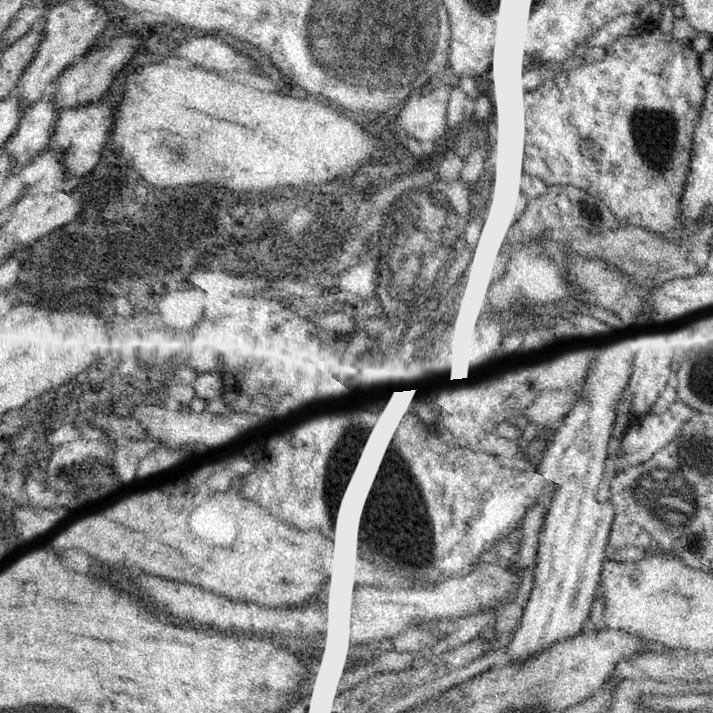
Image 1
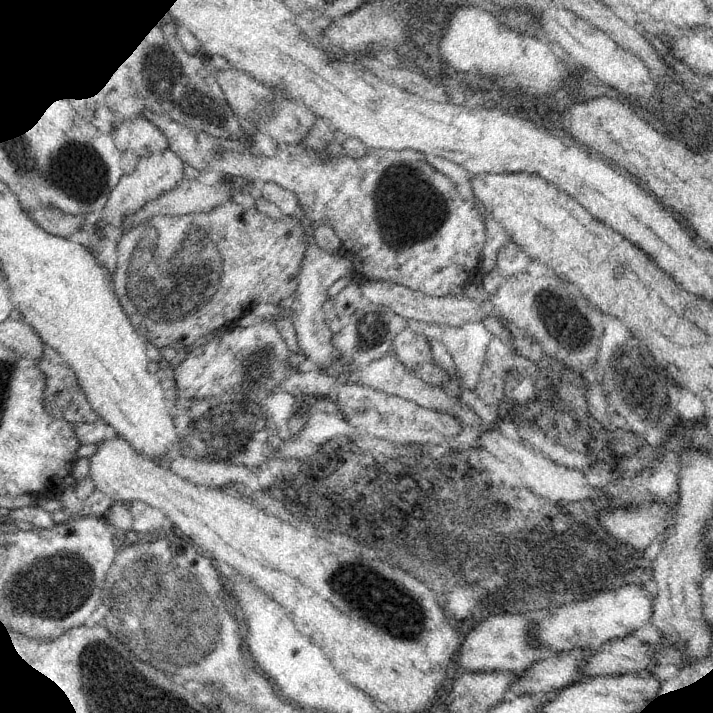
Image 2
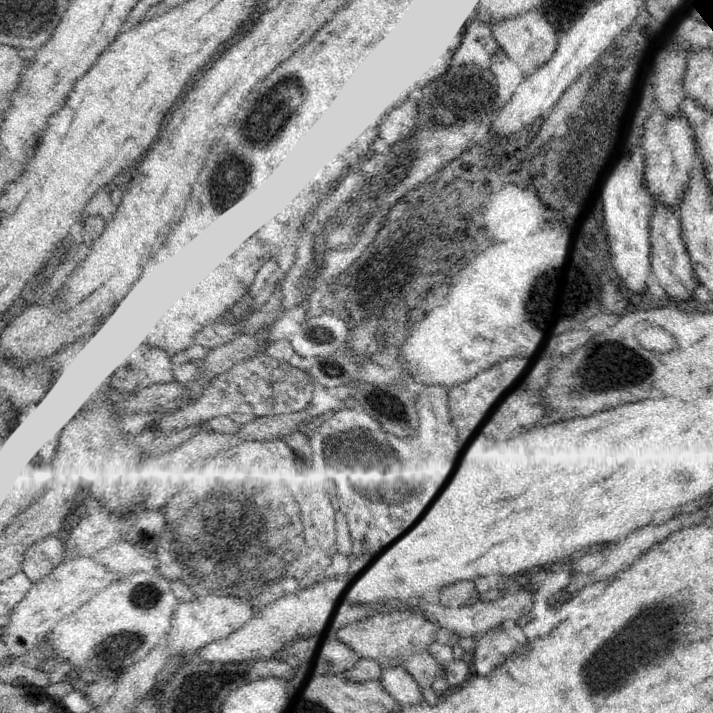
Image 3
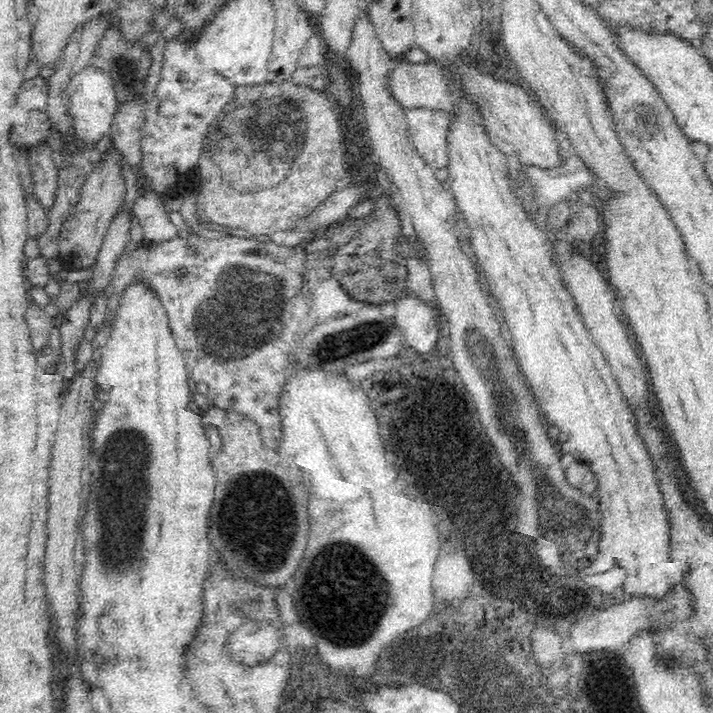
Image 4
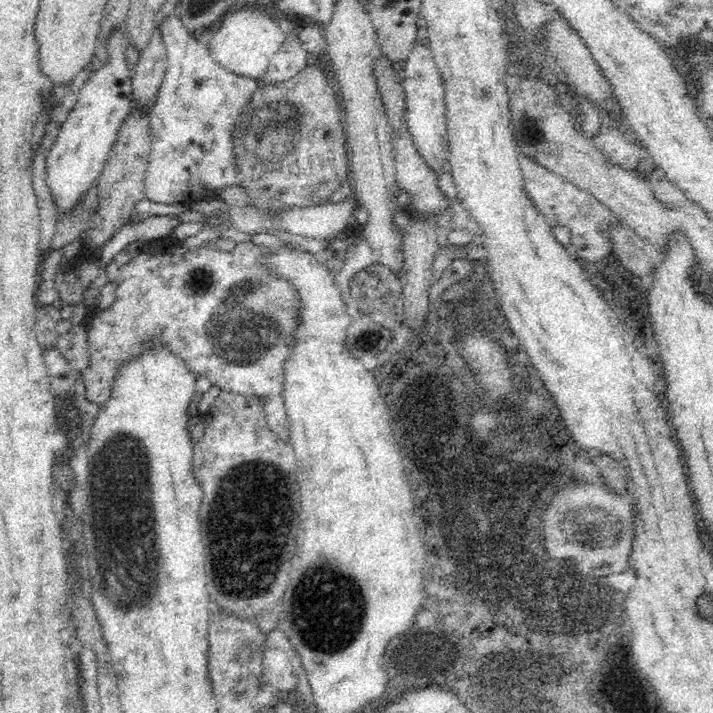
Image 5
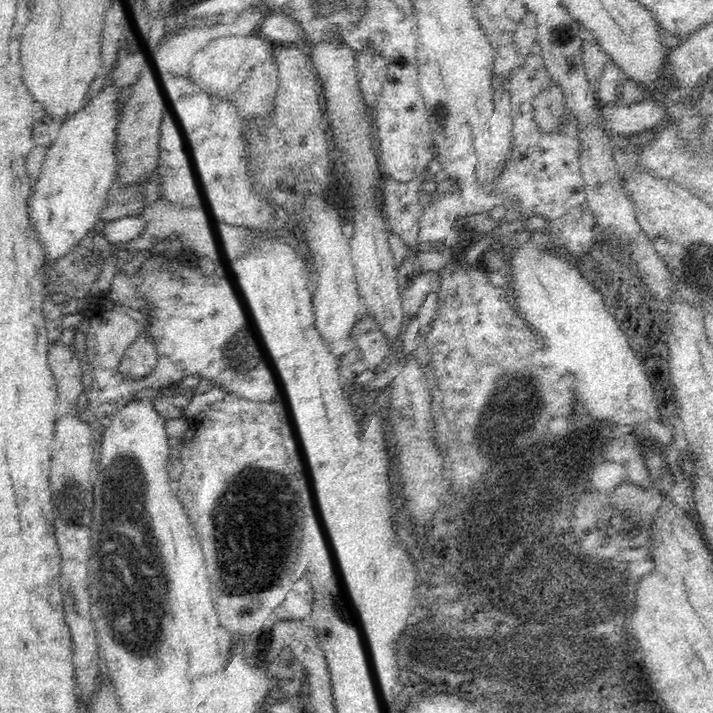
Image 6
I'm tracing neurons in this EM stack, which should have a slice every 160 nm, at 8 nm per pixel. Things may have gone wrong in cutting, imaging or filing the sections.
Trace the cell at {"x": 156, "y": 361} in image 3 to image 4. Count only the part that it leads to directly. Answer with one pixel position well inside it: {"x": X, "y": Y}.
{"x": 429, "y": 129}

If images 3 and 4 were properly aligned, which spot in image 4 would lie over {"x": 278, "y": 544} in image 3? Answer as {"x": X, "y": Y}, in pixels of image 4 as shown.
{"x": 225, "y": 172}

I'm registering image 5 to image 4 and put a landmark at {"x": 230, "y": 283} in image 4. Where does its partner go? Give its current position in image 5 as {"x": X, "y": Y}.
{"x": 253, "y": 289}

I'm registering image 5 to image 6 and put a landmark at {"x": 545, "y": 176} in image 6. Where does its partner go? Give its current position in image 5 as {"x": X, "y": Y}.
{"x": 543, "y": 192}

